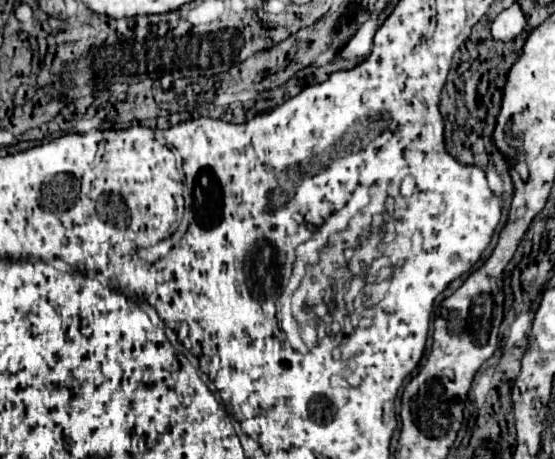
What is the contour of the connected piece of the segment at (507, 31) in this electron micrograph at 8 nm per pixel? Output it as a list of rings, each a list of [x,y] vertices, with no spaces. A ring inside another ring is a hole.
[[[512,4],[502,14],[498,14],[496,20],[492,22],[492,38],[510,42],[524,30],[524,26],[526,26],[526,18],[524,18],[520,6]]]

